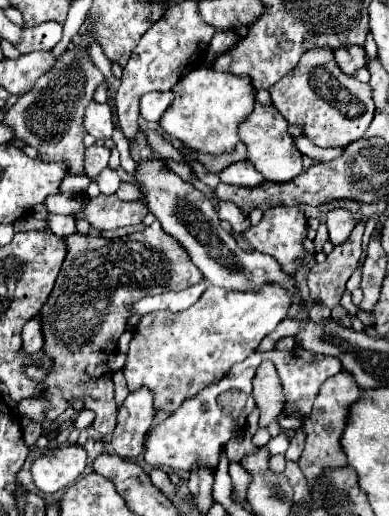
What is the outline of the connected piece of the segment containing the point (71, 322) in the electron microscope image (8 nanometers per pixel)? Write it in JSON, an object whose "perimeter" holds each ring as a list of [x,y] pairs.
{"perimeter":[[[153,222],[149,228],[135,232],[125,238],[99,238],[99,236],[83,236],[83,234],[71,234],[65,236],[67,244],[67,256],[61,266],[61,272],[57,276],[57,282],[53,286],[51,296],[41,308],[41,318],[43,318],[43,336],[45,336],[45,346],[43,350],[55,360],[55,370],[51,370],[41,384],[46,390],[44,396],[40,398],[28,398],[18,403],[20,416],[27,416],[35,422],[53,422],[65,408],[75,408],[75,410],[95,410],[95,420],[93,428],[109,436],[115,430],[115,418],[117,418],[117,406],[113,400],[113,380],[109,380],[109,368],[105,366],[107,356],[117,352],[117,338],[125,330],[127,322],[127,304],[131,300],[139,300],[143,296],[151,294],[163,294],[163,292],[179,292],[189,286],[195,286],[203,282],[203,274],[195,268],[191,258],[187,256],[185,248],[175,242],[173,236],[167,236],[163,228],[159,228],[159,222]]]}

